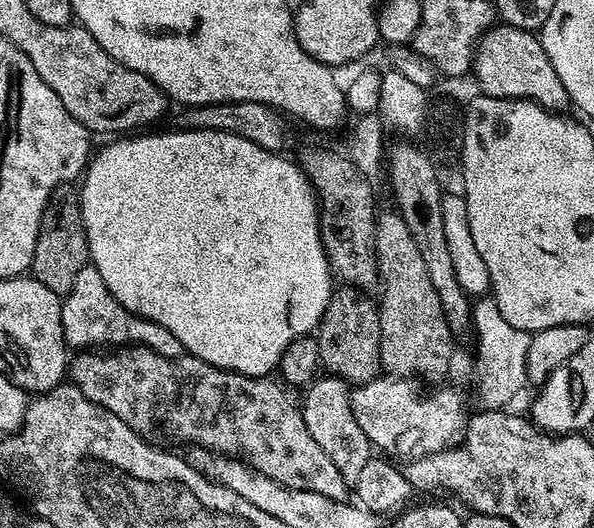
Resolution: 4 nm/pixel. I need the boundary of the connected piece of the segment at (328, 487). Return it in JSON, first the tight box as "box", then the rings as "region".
{"box":[68,344,348,500],"region":[[[140,344],[118,347],[113,351],[115,353],[75,352],[68,365],[68,377],[77,389],[92,399],[92,403],[112,411],[116,419],[123,421],[139,437],[150,439],[153,433],[163,433],[174,441],[183,441],[186,447],[198,445],[202,449],[211,449],[213,453],[236,457],[284,487],[311,489],[316,491],[316,495],[326,495],[328,499],[347,500],[348,483],[340,471],[336,471],[336,463],[332,463],[332,459],[320,451],[316,439],[308,435],[301,408],[290,402],[285,393],[287,390],[277,380],[270,381],[274,379],[269,376],[240,375],[189,355],[161,357],[153,348]]]}

